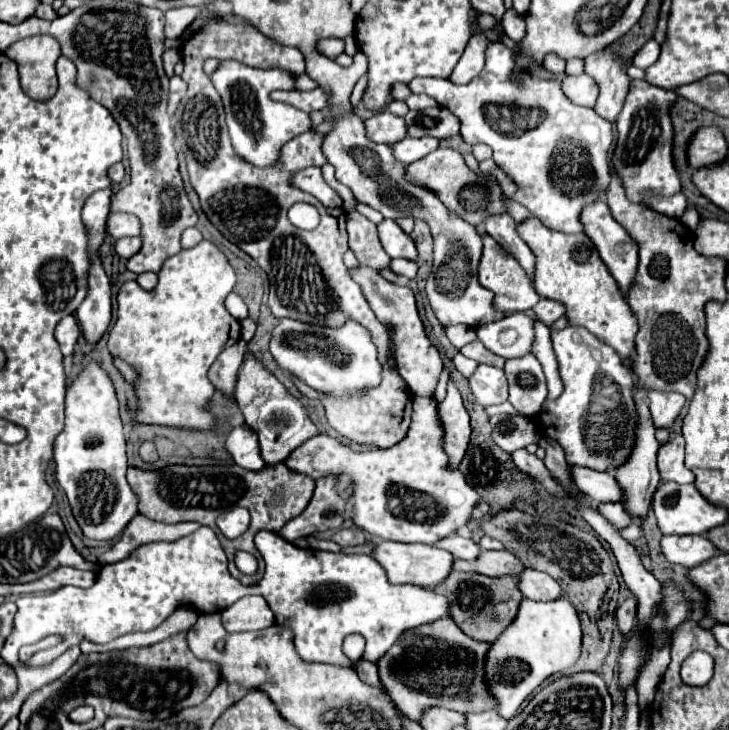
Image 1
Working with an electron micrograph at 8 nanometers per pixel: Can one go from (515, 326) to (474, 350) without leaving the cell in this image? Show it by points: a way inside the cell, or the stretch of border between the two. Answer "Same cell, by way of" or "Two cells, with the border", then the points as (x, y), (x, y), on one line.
Two cells, with the border (477, 340), (480, 340), (486, 349), (503, 357), (505, 360)

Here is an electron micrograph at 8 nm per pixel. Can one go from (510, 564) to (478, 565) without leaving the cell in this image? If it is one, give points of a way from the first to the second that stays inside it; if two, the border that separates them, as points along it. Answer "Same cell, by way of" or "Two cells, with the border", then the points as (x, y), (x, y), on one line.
Same cell, by way of (496, 558)

